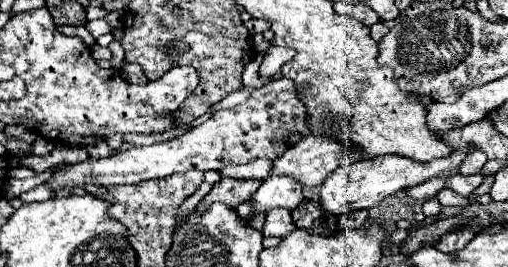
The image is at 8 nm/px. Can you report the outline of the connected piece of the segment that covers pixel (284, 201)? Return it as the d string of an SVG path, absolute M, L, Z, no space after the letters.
M269 177L251 197L251 215L247 221L253 221L257 213L267 213L275 207L293 211L301 199L301 185L297 185L297 181L289 181L289 177Z

